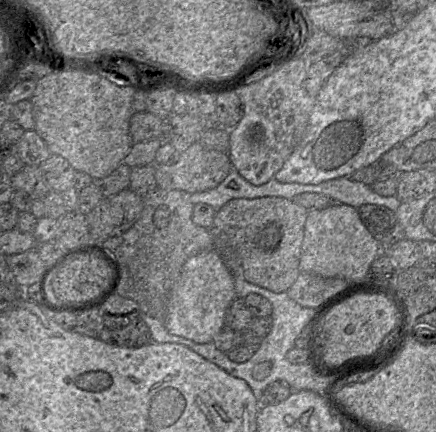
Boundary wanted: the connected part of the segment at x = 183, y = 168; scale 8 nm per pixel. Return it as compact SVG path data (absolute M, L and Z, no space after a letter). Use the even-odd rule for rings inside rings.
M195 142L172 165L154 164L157 186L190 194L216 188L228 176L231 161L227 153L207 149Z

